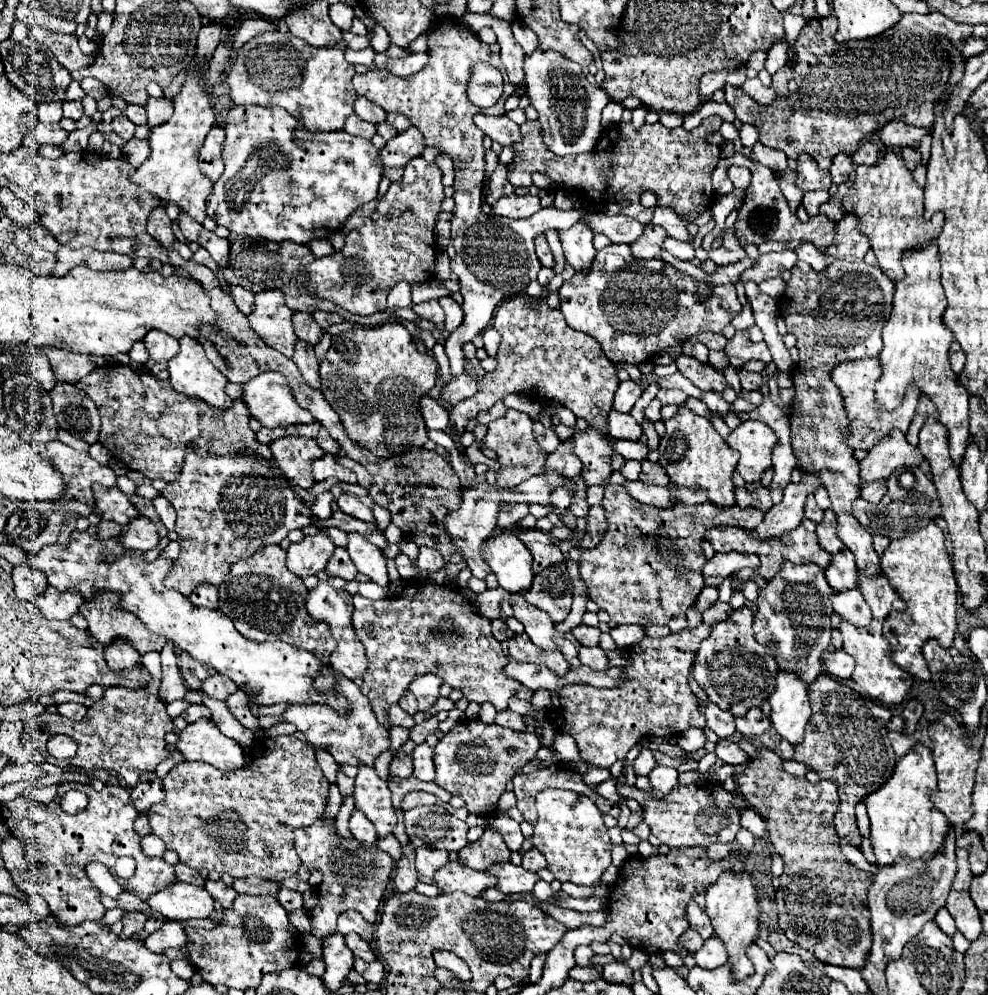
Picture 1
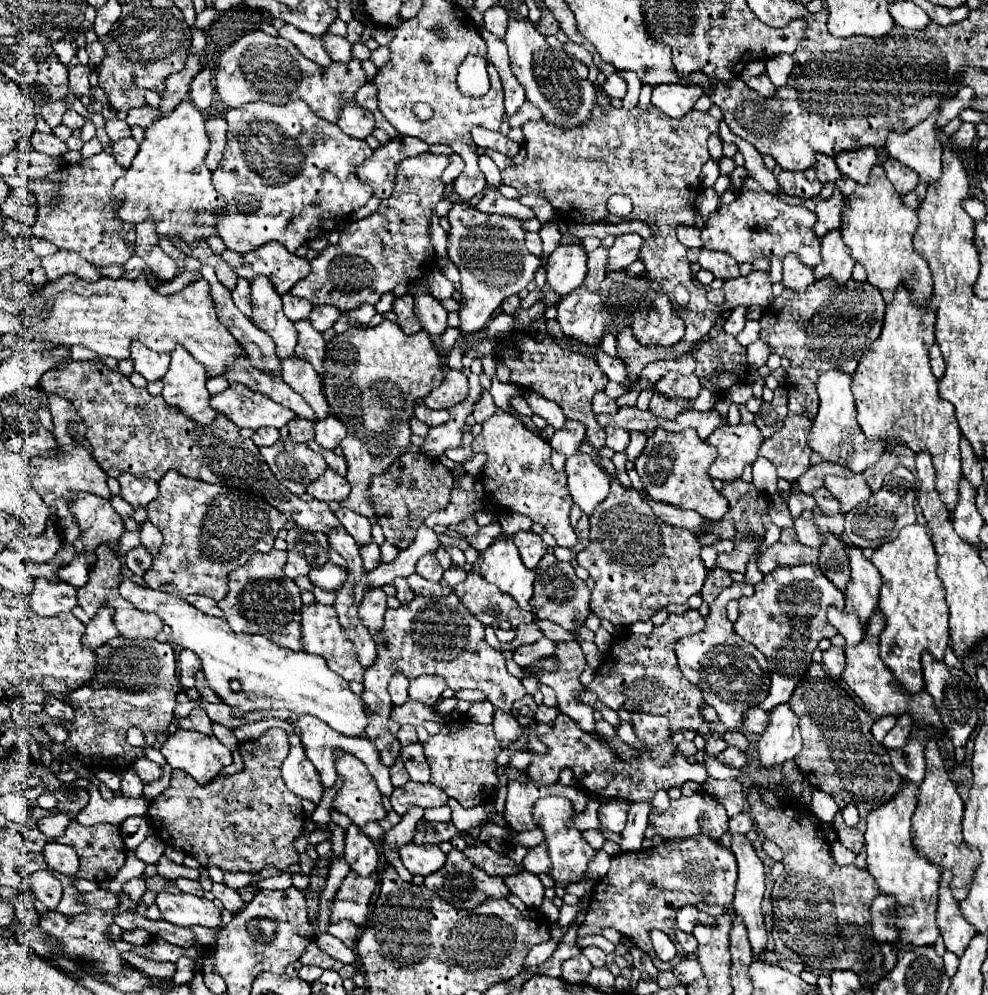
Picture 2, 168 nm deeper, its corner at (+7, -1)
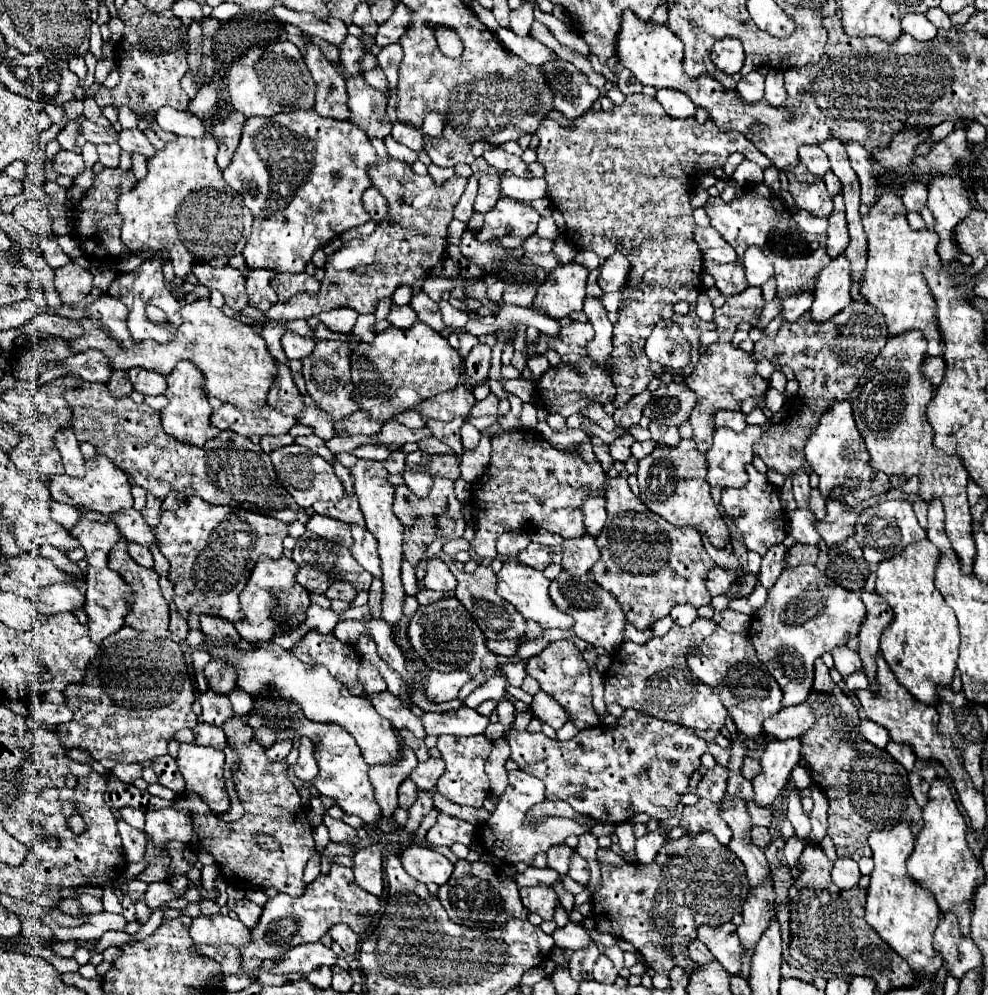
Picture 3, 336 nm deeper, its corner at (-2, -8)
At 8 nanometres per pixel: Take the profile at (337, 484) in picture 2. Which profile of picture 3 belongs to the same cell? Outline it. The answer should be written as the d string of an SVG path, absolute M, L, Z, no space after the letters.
M344 496L340 502L316 502L312 508L320 516L330 516L330 518L346 522L346 524L364 526L356 496Z

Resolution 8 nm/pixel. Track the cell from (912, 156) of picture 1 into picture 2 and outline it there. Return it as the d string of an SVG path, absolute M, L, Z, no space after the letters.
M889 157L889 159L883 163L883 169L885 169L889 181L893 183L893 187L895 187L901 195L907 195L909 191L913 191L913 189L917 187L919 175L917 175L913 169L909 169L909 167L897 163L897 159Z

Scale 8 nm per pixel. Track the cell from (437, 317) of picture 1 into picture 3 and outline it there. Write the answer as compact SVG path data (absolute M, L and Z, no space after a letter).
M390 306L390 314L386 316L386 320L390 322L390 326L394 328L410 328L416 322L416 312L410 306Z

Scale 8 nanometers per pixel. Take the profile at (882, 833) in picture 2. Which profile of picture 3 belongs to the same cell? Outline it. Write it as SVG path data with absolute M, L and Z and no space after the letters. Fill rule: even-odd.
M898 824L888 832L872 832L870 838L874 870L866 892L866 924L896 952L914 972L934 976L942 966L942 958L932 948L932 934L940 922L940 910L928 890L916 886L906 874L906 860L914 850L914 834L910 826ZM936 958L936 960L934 960Z

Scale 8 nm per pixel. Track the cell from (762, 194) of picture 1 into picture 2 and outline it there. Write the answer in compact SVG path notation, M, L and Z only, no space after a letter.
M747 177L739 197L731 205L721 205L707 221L701 231L701 241L705 249L725 251L737 263L751 263L757 257L785 257L787 253L799 255L799 259L815 267L821 263L819 239L813 233L815 213L805 207L791 207L773 195L769 195L755 179Z

